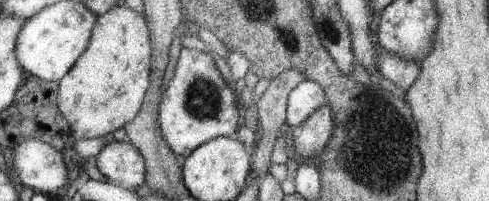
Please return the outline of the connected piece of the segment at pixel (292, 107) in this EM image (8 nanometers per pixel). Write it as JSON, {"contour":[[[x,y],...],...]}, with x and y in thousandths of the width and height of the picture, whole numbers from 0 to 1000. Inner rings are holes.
{"contour":[[[626,388],[589,458],[585,612],[591,637],[616,617],[638,552],[667,507],[661,443],[644,403]]]}

